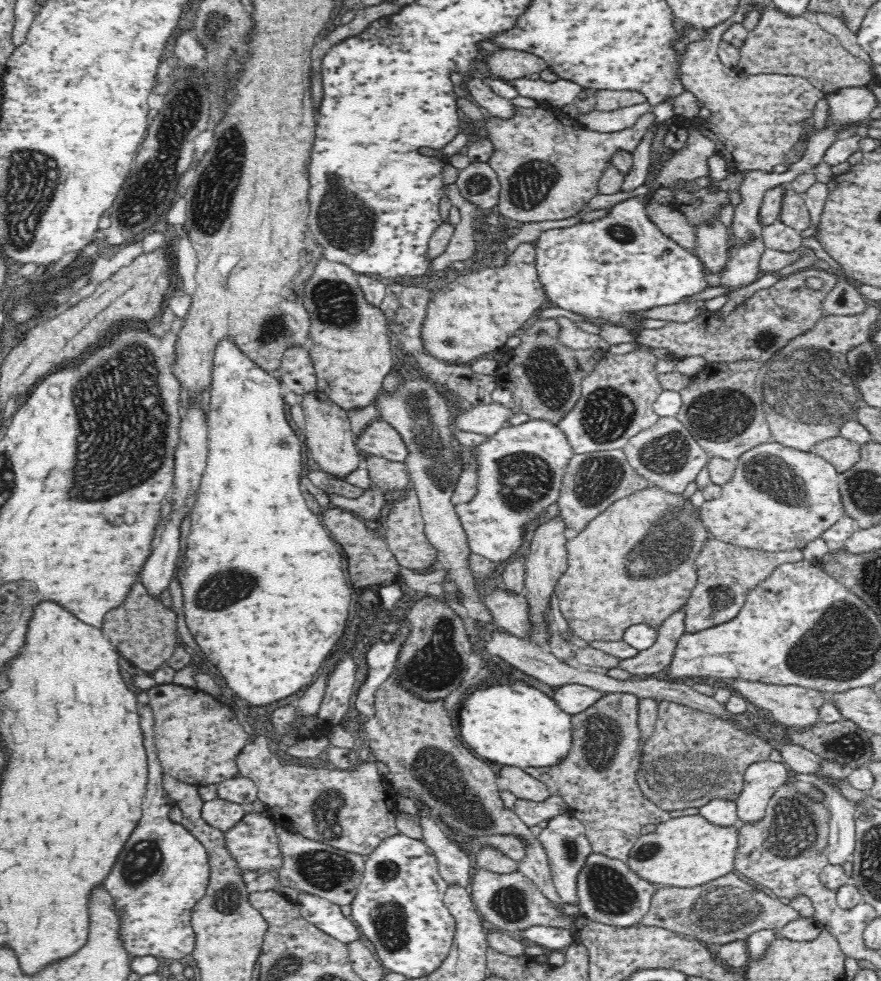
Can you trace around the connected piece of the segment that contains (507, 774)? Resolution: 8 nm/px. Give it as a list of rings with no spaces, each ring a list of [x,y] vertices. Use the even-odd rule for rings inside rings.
[[[503,765],[500,777],[508,779],[508,789],[517,798],[542,802],[551,795],[544,782],[532,777],[522,768]]]

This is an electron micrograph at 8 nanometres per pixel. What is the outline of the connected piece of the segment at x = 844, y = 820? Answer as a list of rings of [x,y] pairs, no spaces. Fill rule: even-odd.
[[[796,775],[794,780],[810,782],[825,794],[825,806],[829,810],[828,846],[824,850],[828,864],[841,866],[848,860],[855,849],[854,817],[856,803],[846,799],[836,791],[834,785],[816,777],[816,775]]]

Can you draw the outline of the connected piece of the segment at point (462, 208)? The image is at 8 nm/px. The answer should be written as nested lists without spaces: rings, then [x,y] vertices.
[[[455,183],[444,185],[443,188],[453,206],[459,209],[461,222],[451,229],[445,251],[431,262],[430,269],[433,270],[442,270],[452,262],[469,263],[479,259],[480,256],[483,257],[483,253],[476,252],[474,245],[473,222],[477,212],[476,205],[460,195]]]

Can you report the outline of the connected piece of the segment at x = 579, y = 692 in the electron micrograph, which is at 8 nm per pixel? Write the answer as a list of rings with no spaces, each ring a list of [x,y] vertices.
[[[582,685],[555,688],[553,701],[566,714],[575,715],[593,706],[604,694]]]

